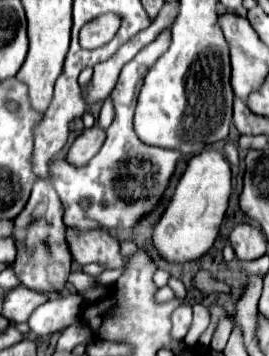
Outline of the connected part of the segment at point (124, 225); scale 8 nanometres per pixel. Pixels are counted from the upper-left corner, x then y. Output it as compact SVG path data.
M164 28L154 42L144 46L120 72L110 100L114 104L114 120L106 130L106 142L102 150L88 162L88 166L74 168L64 158L54 158L50 172L54 174L54 188L64 206L64 222L78 230L106 228L112 236L130 238L132 226L150 212L164 194L168 180L176 168L180 152L146 146L138 140L132 128L132 116L136 108L136 96L142 86L144 74L154 62L168 50L170 30Z

